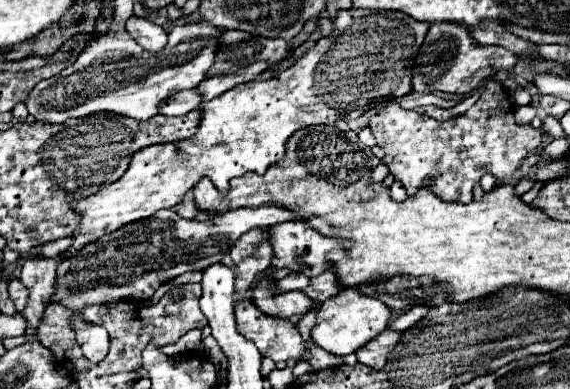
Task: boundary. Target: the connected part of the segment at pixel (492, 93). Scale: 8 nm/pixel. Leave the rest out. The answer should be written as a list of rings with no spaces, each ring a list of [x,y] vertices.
[[[491,81],[491,89],[487,87],[479,101],[465,113],[457,115],[449,121],[437,121],[427,113],[407,111],[399,107],[395,101],[383,107],[379,113],[375,113],[369,121],[369,127],[373,131],[373,137],[377,145],[385,151],[385,157],[381,163],[389,169],[389,175],[395,177],[395,181],[401,181],[407,189],[407,195],[415,195],[427,177],[433,179],[433,185],[429,189],[439,195],[443,201],[459,201],[459,203],[471,203],[473,201],[473,185],[485,175],[491,173],[495,179],[511,179],[523,159],[529,155],[529,151],[535,151],[541,145],[543,129],[535,129],[533,125],[517,125],[513,121],[513,113],[509,109],[499,109],[499,91],[503,87],[497,81]]]

